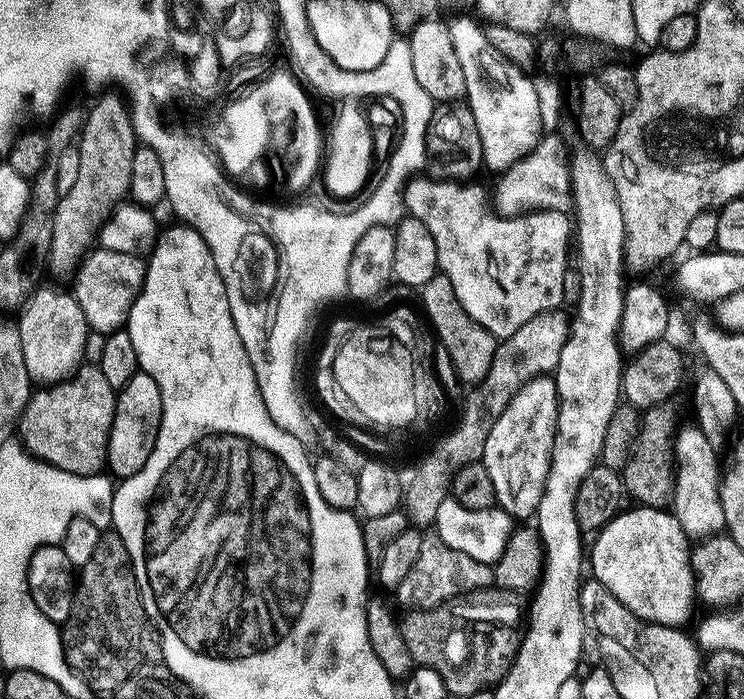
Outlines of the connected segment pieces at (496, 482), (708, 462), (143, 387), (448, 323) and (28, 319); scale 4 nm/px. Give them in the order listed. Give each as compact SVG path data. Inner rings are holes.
M540 375L536 379L524 384L498 418L490 430L490 438L486 438L482 467L490 476L493 486L495 503L506 511L510 517L520 522L535 513L538 502L544 493L544 483L548 477L548 459L551 456L552 438L556 428L556 406L557 398L555 392L555 381L551 375Z
M697 426L684 428L681 432L679 429L675 433L674 483L670 511L689 538L715 536L725 531L718 472L715 462L712 461L716 454L717 449L706 440L706 435Z
M137 371L116 393L116 409L108 435L106 468L117 481L138 474L150 458L150 450L156 444L156 435L162 418L162 390L150 374ZM116 475L116 476L115 476Z
M437 274L430 278L430 282L423 284L418 290L418 296L441 346L444 347L445 354L448 355L449 362L452 363L453 370L456 371L457 378L464 384L479 385L490 370L491 360L495 358L497 337L490 335L466 314L466 310L454 294L454 286L450 286L450 278L443 274Z
M33 287L20 310L18 327L22 338L22 358L26 358L29 378L40 386L67 379L85 359L84 347L90 337L82 306L78 306L75 295L60 288Z

